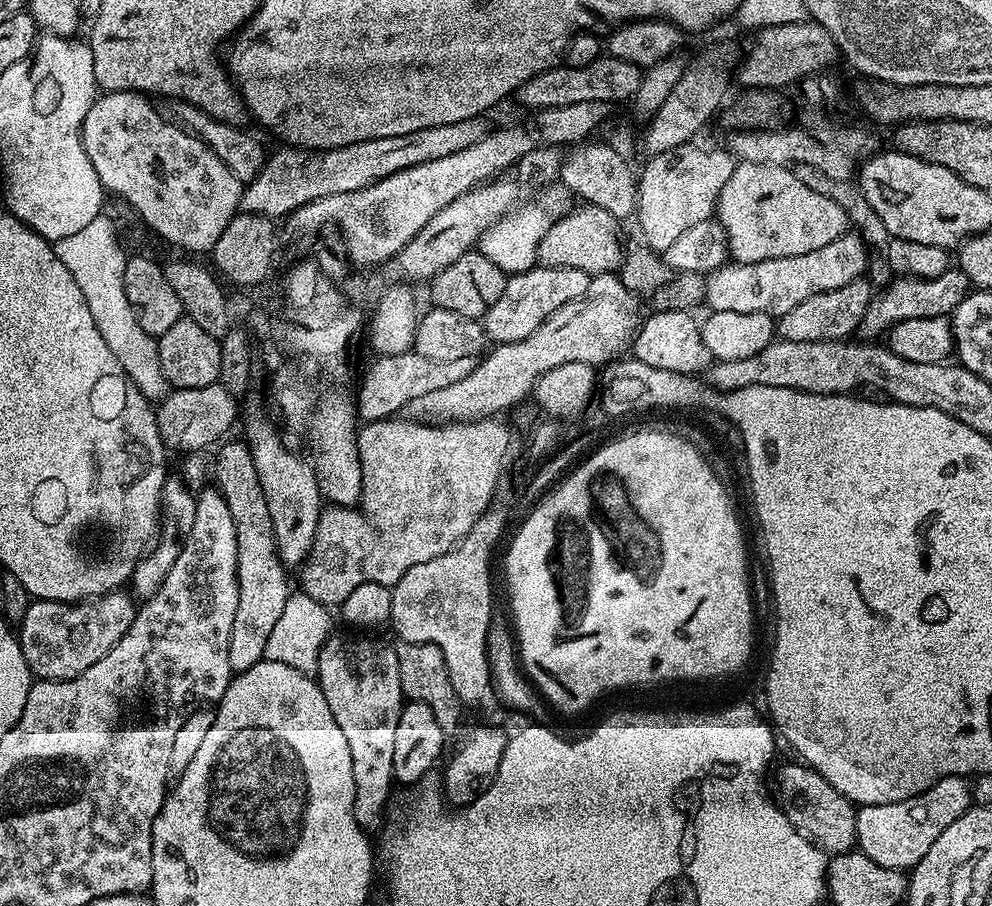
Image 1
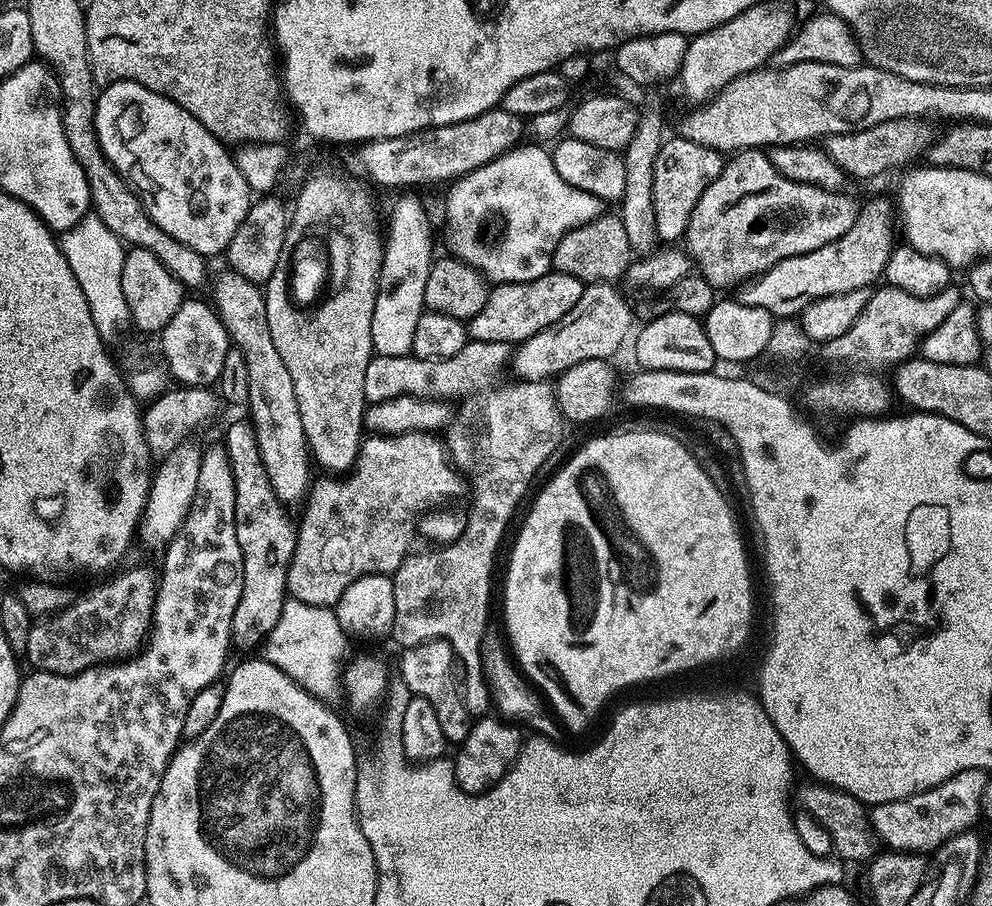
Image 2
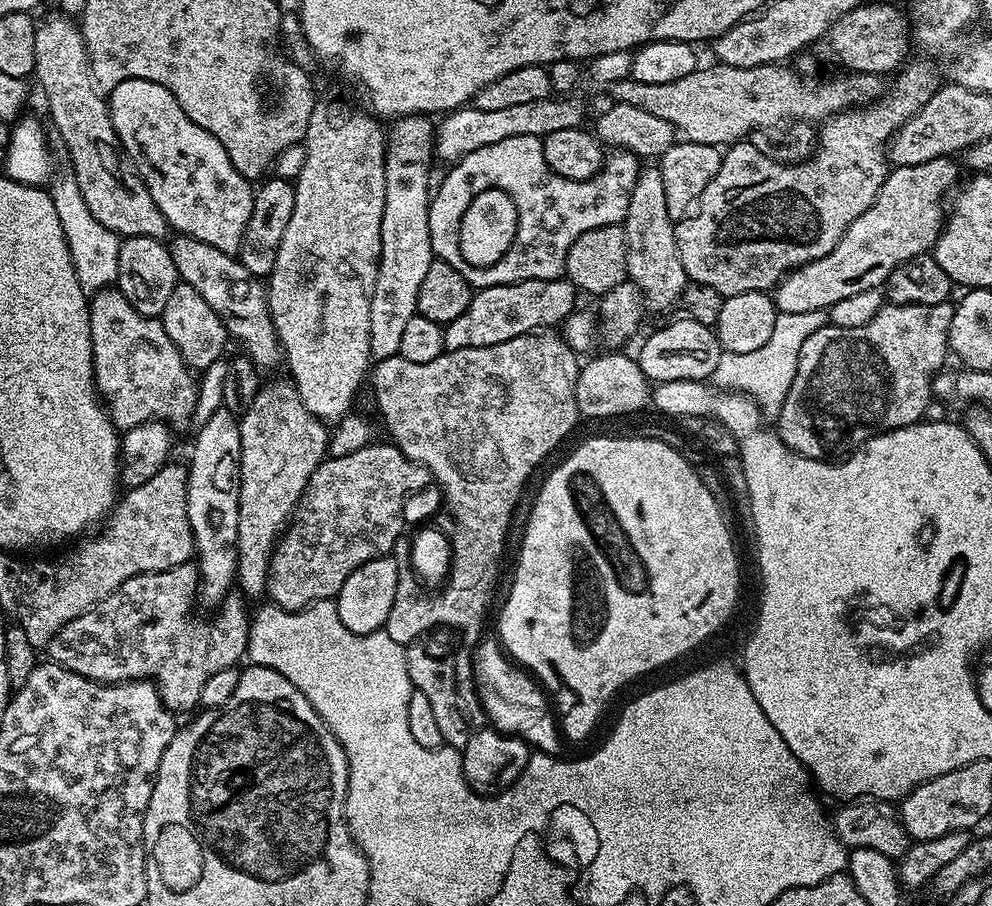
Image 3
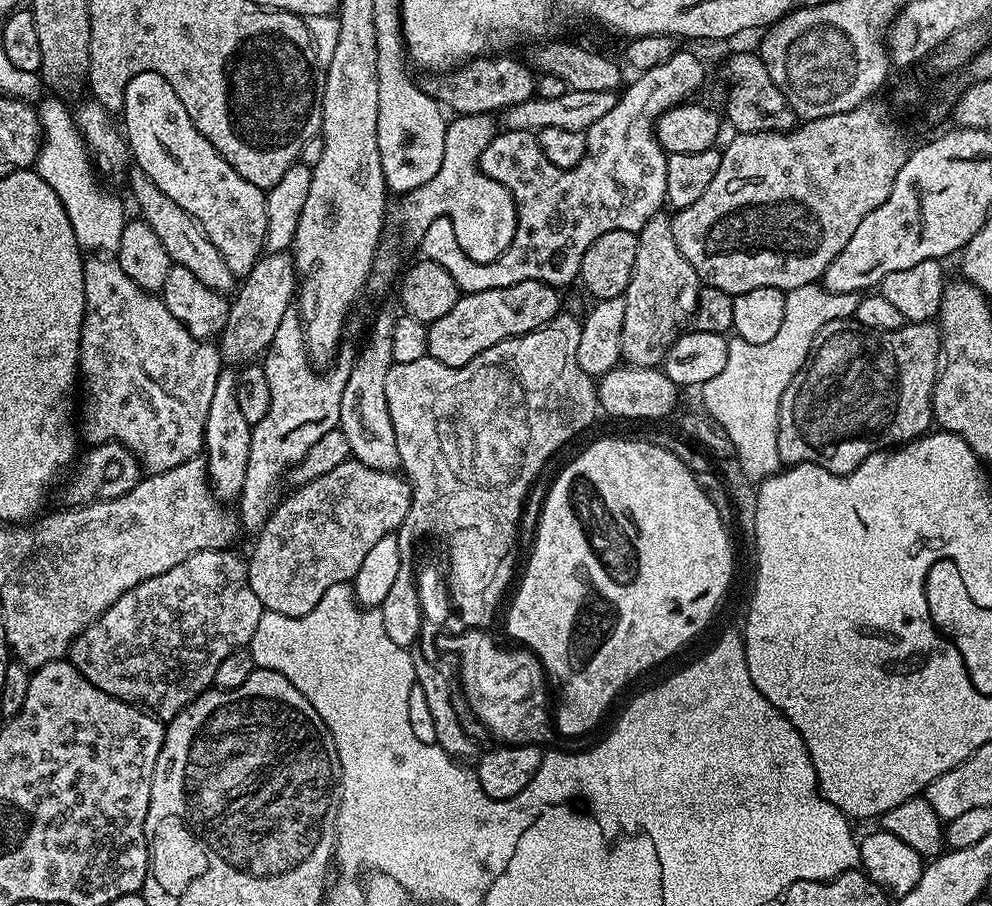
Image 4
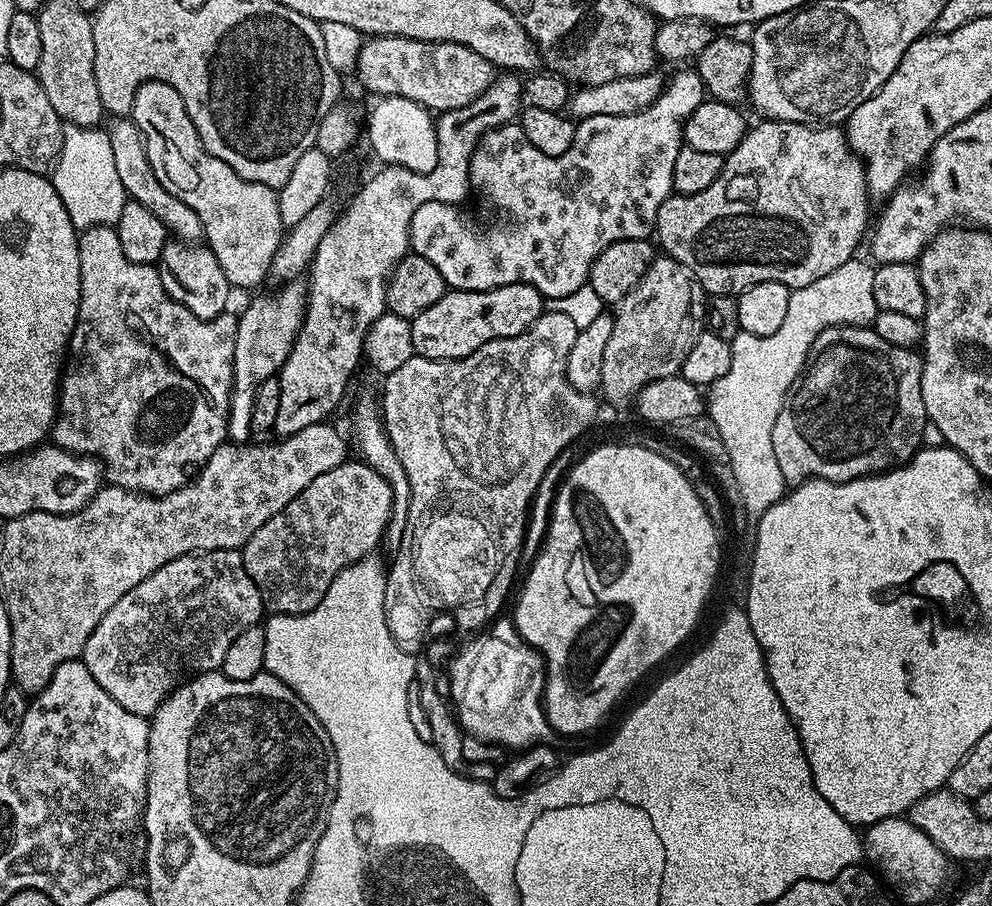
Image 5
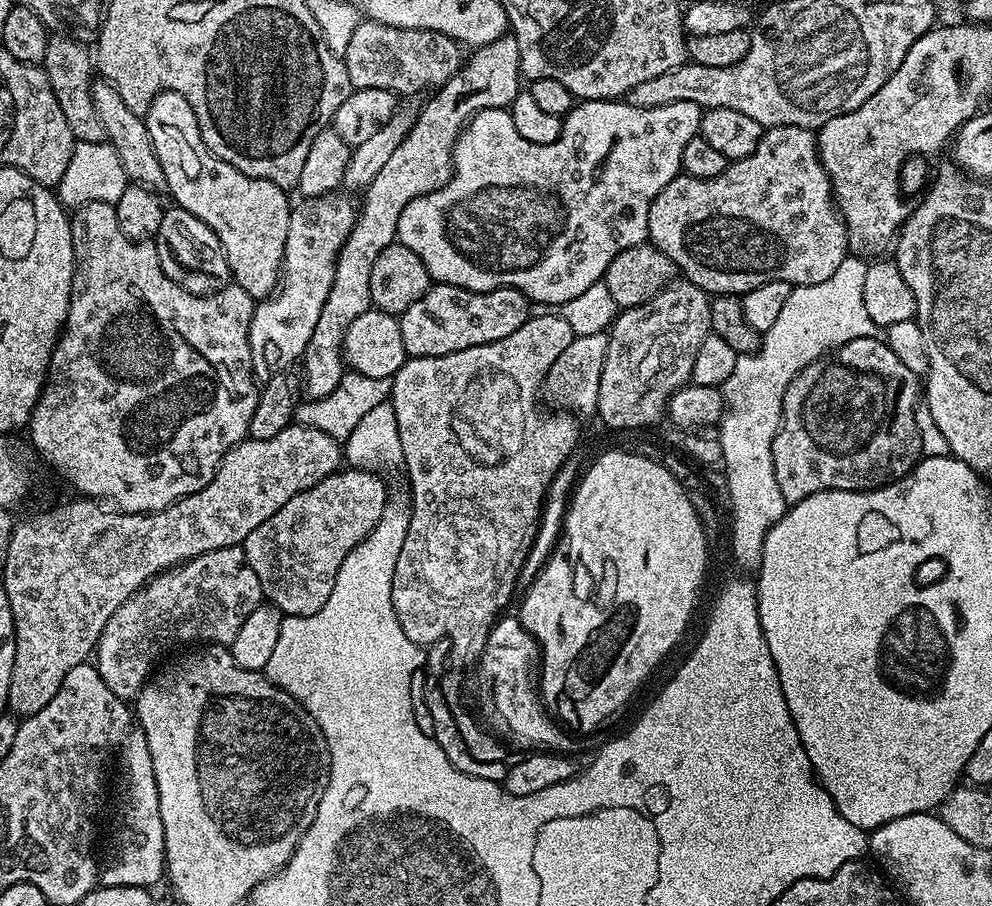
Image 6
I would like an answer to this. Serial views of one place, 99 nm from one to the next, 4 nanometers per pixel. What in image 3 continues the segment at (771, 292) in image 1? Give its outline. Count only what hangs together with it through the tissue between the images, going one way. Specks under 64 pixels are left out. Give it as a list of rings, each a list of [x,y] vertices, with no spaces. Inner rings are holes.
[[[943,156],[918,166],[893,167],[870,210],[850,222],[838,246],[814,262],[793,268],[776,285],[777,309],[786,314],[824,312],[842,302],[842,298],[851,298],[862,290],[880,288],[902,262],[931,253],[946,222],[946,210],[942,208],[944,195],[957,187],[956,179],[960,176],[961,169],[958,164],[956,169],[954,161]]]

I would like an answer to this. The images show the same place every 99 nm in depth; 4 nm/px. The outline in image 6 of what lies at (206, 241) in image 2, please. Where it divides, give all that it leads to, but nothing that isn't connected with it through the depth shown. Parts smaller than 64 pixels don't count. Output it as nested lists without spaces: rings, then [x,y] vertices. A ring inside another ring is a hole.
[[[159,92],[157,96],[150,102],[147,114],[142,117],[146,130],[150,134],[150,138],[154,142],[154,154],[158,158],[158,162],[162,166],[162,174],[166,174],[166,182],[168,183],[167,195],[172,195],[177,205],[186,210],[190,210],[190,214],[194,214],[194,218],[202,218],[202,222],[206,222],[206,226],[210,226],[214,230],[214,234],[218,234],[218,242],[222,242],[222,250],[226,254],[226,262],[228,263],[228,271],[231,279],[242,290],[246,290],[246,294],[250,294],[253,301],[259,302],[268,299],[273,292],[276,291],[280,283],[280,273],[284,267],[284,251],[286,250],[286,226],[290,226],[290,214],[292,208],[288,204],[289,193],[283,188],[274,186],[274,182],[263,180],[262,178],[254,178],[242,174],[234,166],[230,166],[226,162],[222,162],[210,151],[202,142],[202,134],[198,130],[198,118],[194,118],[194,110],[190,106],[190,102],[186,102],[186,98],[182,98],[182,94],[177,92]]]

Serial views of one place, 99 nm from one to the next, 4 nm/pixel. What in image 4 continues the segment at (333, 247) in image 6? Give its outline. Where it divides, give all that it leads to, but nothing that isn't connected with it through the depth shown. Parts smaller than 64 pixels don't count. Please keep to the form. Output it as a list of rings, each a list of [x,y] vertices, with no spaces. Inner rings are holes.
[[[221,371],[218,382],[214,386],[214,398],[210,398],[210,414],[206,414],[202,449],[208,465],[210,487],[217,497],[239,497],[246,478],[246,462],[250,458],[251,437],[252,425],[246,422],[246,418],[242,418],[242,410],[238,410],[236,377],[231,371]]]

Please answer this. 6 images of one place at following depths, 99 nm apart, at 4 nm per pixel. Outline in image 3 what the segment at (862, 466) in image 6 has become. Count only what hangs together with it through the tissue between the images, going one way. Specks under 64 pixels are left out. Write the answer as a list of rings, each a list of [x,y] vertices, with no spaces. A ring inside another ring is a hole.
[[[885,303],[883,308],[878,310],[866,326],[854,326],[853,328],[839,328],[831,322],[825,323],[823,328],[814,330],[810,338],[806,338],[806,343],[802,346],[802,354],[798,354],[798,370],[794,374],[794,382],[790,386],[790,394],[782,402],[782,410],[778,417],[778,435],[780,441],[790,450],[794,450],[799,456],[805,456],[811,460],[831,461],[833,458],[844,458],[856,451],[860,445],[871,440],[873,436],[880,436],[890,430],[905,428],[911,424],[919,424],[925,419],[924,411],[928,408],[928,403],[933,403],[932,380],[936,373],[945,367],[944,359],[949,359],[948,335],[950,334],[950,322],[952,321],[951,303],[935,304],[934,306],[922,306],[921,304],[893,304]]]

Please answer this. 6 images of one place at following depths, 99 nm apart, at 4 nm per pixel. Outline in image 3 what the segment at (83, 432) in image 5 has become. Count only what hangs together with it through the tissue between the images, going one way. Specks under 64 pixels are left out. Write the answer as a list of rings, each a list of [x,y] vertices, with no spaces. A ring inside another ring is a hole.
[[[115,286],[101,288],[91,297],[88,317],[96,390],[100,393],[102,403],[108,409],[108,416],[117,429],[127,430],[148,420],[163,420],[172,426],[184,423],[187,425],[196,409],[198,380],[193,369],[189,368],[182,358],[170,334],[166,334],[159,319],[155,316],[138,314],[138,310],[130,306],[130,302]]]

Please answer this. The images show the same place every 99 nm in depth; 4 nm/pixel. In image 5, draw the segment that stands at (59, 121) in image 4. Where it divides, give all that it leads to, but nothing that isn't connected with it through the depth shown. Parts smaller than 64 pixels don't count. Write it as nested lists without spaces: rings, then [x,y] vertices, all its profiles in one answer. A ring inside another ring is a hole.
[[[64,124],[60,155],[56,157],[50,168],[50,179],[54,190],[58,190],[58,198],[62,198],[62,206],[66,206],[66,214],[70,214],[70,222],[78,230],[102,226],[115,226],[118,218],[122,218],[122,206],[129,198],[124,192],[122,181],[118,178],[118,169],[114,166],[114,150],[110,146],[110,138],[103,127],[83,128],[77,124]]]

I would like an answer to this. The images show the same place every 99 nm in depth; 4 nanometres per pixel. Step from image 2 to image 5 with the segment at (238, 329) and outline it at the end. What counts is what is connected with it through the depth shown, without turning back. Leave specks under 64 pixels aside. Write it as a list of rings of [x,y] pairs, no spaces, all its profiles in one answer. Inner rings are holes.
[[[116,118],[111,123],[112,125],[107,125],[106,131],[110,138],[110,146],[114,150],[114,166],[118,169],[118,178],[122,181],[129,200],[146,206],[146,210],[150,210],[150,214],[155,214],[158,222],[162,222],[175,239],[203,241],[204,231],[202,222],[198,222],[198,214],[194,214],[194,210],[190,210],[186,202],[174,198],[174,194],[170,194],[170,190],[166,190],[162,182],[158,182],[158,174],[154,174],[154,166],[150,166],[146,158],[144,136],[138,130],[138,126],[131,118]]]

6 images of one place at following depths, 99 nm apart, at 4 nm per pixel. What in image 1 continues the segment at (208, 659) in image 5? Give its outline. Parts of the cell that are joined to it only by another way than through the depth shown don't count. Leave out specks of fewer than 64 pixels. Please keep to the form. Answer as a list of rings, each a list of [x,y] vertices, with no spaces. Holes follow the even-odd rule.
[[[124,590],[107,592],[104,596],[97,596],[94,600],[78,604],[58,604],[53,600],[33,599],[26,614],[18,622],[20,649],[33,677],[36,680],[73,680],[78,674],[90,670],[90,666],[94,666],[98,658],[106,658],[106,654],[114,650],[114,646],[126,634],[126,630],[130,630],[137,611],[137,601]]]

